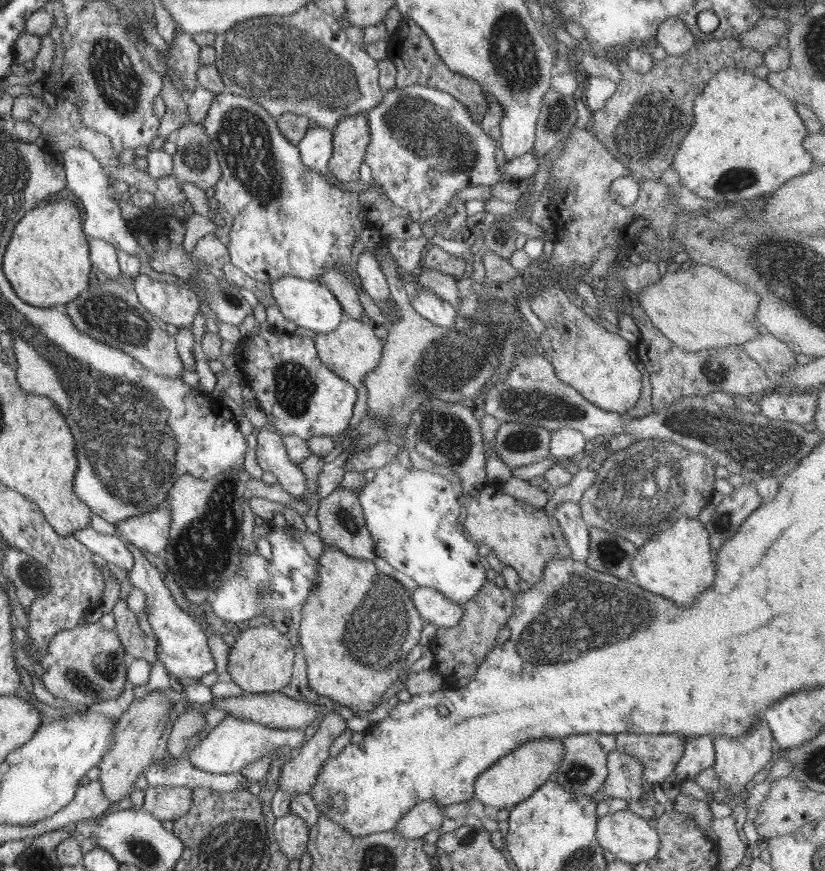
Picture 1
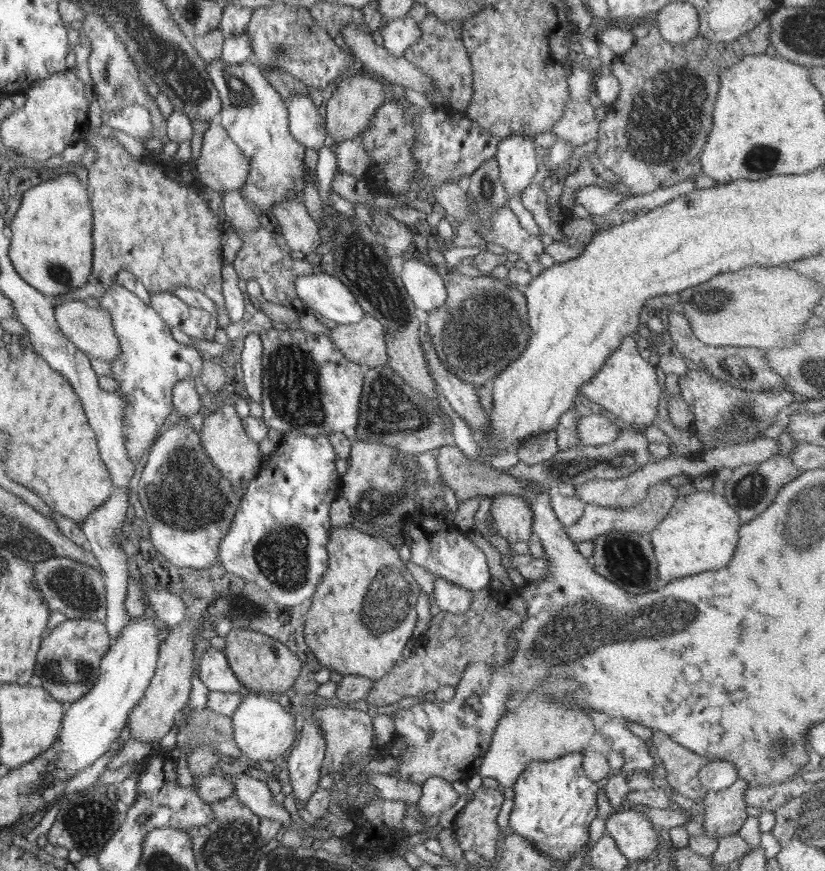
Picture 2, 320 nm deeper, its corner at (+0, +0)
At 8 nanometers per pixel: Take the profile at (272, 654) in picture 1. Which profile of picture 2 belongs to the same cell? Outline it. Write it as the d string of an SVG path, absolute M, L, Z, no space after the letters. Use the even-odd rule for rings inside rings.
M236 630L227 636L224 648L225 656L236 679L244 686L244 691L253 694L286 692L294 684L302 680L301 662L282 642L274 638L253 632L252 630Z

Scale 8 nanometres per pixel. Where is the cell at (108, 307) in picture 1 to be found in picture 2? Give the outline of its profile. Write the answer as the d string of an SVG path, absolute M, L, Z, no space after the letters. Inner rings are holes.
M74 300L58 303L55 306L55 318L60 328L81 351L90 358L102 358L112 364L121 353L117 336L111 327L111 316L107 310L96 306L88 306L85 301Z

